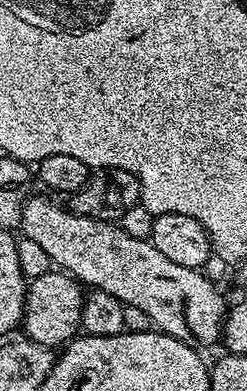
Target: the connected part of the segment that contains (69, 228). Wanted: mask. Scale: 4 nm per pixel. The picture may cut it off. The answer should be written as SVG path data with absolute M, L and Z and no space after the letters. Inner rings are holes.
M31 195L26 199L22 209L20 226L22 237L32 239L50 257L51 266L57 267L63 273L69 273L75 281L91 290L107 293L120 299L125 306L131 305L148 315L151 326L157 332L167 333L183 341L185 345L203 347L214 345L223 340L228 301L222 298L222 293L205 277L205 272L188 267L180 267L180 263L172 263L149 239L136 239L124 231L121 224L92 219L85 215L71 213L69 208L57 205L46 197Z

